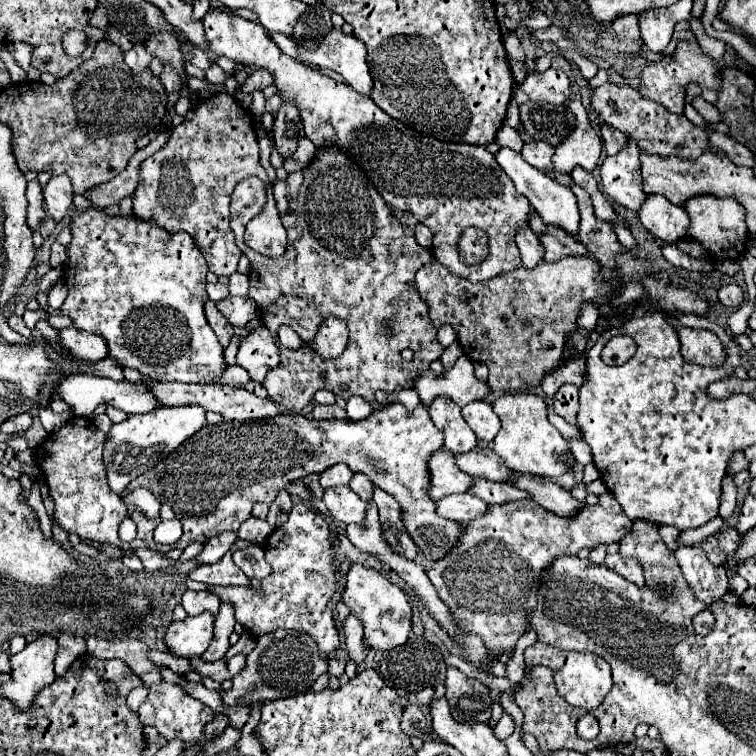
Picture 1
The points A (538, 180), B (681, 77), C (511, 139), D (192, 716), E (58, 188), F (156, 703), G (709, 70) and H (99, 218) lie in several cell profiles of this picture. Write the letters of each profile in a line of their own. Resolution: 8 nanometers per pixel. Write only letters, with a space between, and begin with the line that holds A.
A
B G
C
D F
E
H

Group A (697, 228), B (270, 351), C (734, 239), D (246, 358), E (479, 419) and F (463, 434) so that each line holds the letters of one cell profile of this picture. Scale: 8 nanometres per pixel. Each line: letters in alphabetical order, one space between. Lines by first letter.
A C
B D
E
F

